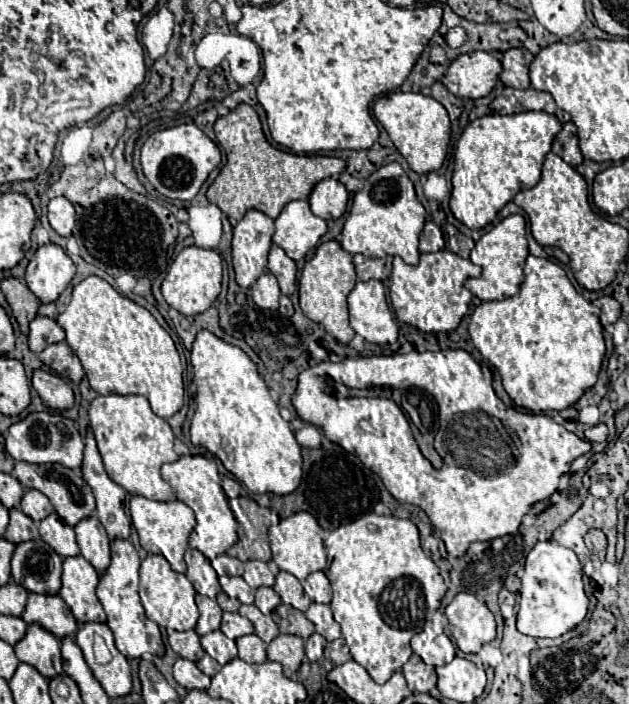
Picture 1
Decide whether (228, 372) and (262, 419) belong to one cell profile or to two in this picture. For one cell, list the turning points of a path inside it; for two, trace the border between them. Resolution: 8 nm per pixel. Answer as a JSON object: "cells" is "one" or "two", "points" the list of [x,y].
{"cells":"one","points":[[244,393]]}

